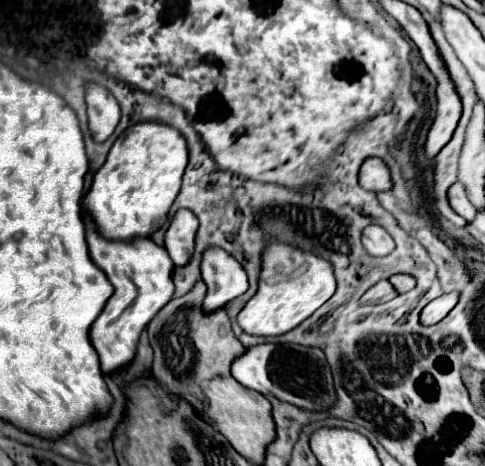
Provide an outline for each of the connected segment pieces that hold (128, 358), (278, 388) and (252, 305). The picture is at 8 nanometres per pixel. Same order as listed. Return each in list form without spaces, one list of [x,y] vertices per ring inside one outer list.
[[[87,217],[85,225],[87,225],[89,255],[115,287],[115,293],[107,301],[103,313],[95,319],[89,333],[91,343],[101,359],[101,371],[105,375],[111,375],[135,359],[141,331],[155,319],[155,315],[163,309],[163,305],[167,305],[173,299],[175,285],[171,273],[175,265],[167,257],[165,247],[159,247],[153,241],[135,241],[131,245],[113,243],[99,237],[99,233],[95,233],[95,227]]]
[[[293,343],[257,345],[247,349],[243,357],[233,361],[231,373],[247,389],[259,391],[261,395],[277,397],[305,411],[329,411],[337,403],[331,367],[319,347],[305,347]]]
[[[269,243],[263,255],[263,273],[255,297],[237,315],[239,327],[249,335],[275,337],[295,329],[335,293],[335,277],[329,261],[313,253],[299,253],[287,245]]]

